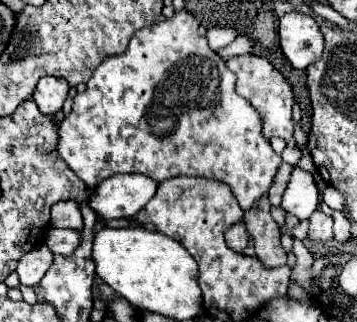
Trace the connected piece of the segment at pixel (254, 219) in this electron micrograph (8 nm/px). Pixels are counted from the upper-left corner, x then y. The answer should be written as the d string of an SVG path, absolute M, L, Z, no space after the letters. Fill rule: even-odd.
M268 196L256 200L250 210L244 212L244 224L248 234L254 238L256 256L266 268L278 268L286 264L286 252L280 244L280 228L270 216Z

